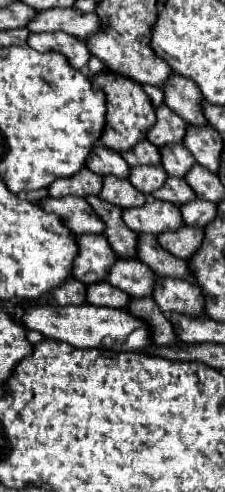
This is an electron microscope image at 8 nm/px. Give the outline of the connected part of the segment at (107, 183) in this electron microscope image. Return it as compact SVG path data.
M115 175L103 177L103 191L99 193L99 199L109 201L121 209L141 207L145 203L145 195L141 191L137 191L129 181L117 179Z

